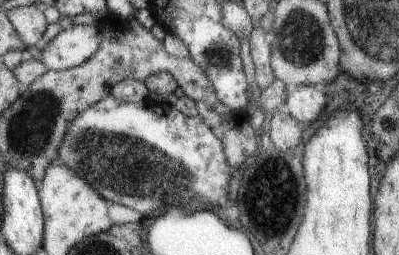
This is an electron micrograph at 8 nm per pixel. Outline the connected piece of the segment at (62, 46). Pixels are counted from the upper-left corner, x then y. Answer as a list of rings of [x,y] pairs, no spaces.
[[[73,25],[57,33],[35,54],[46,70],[67,70],[90,58],[100,46],[97,26]]]

